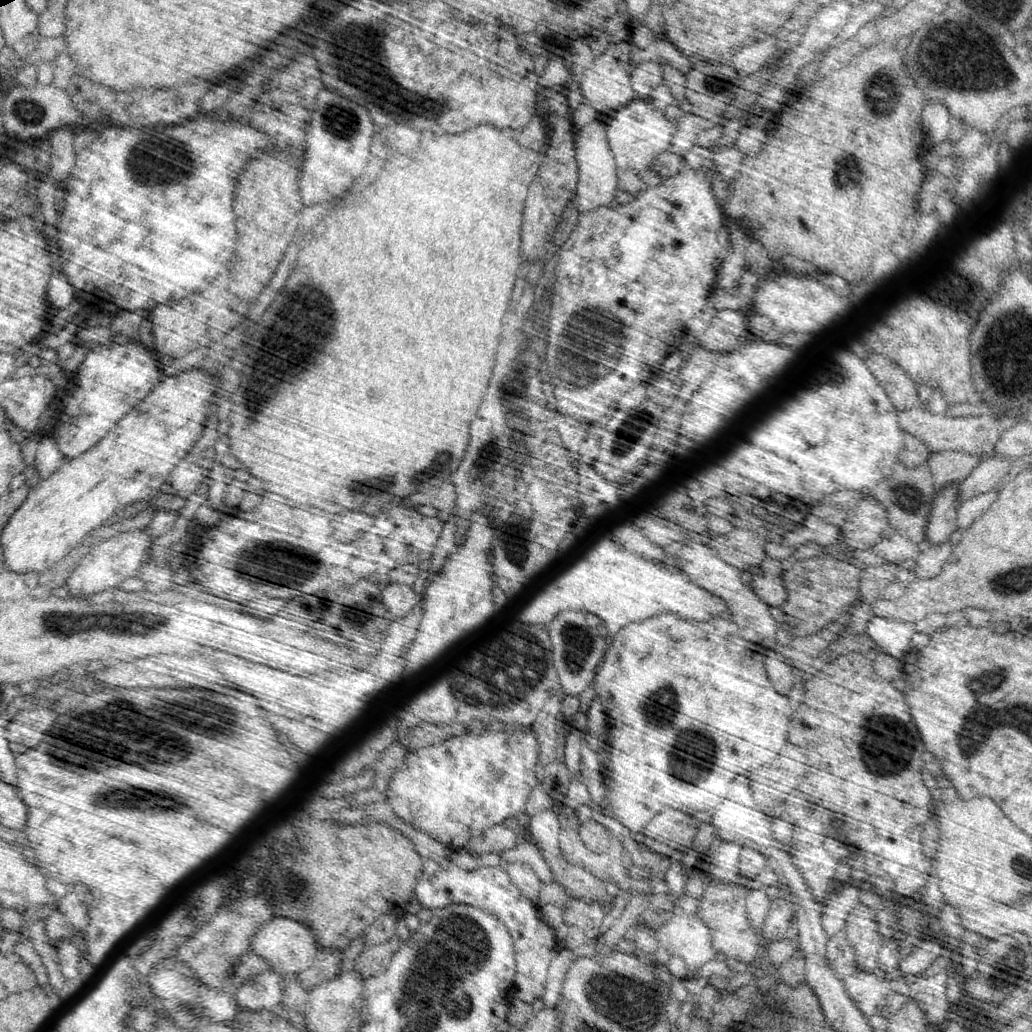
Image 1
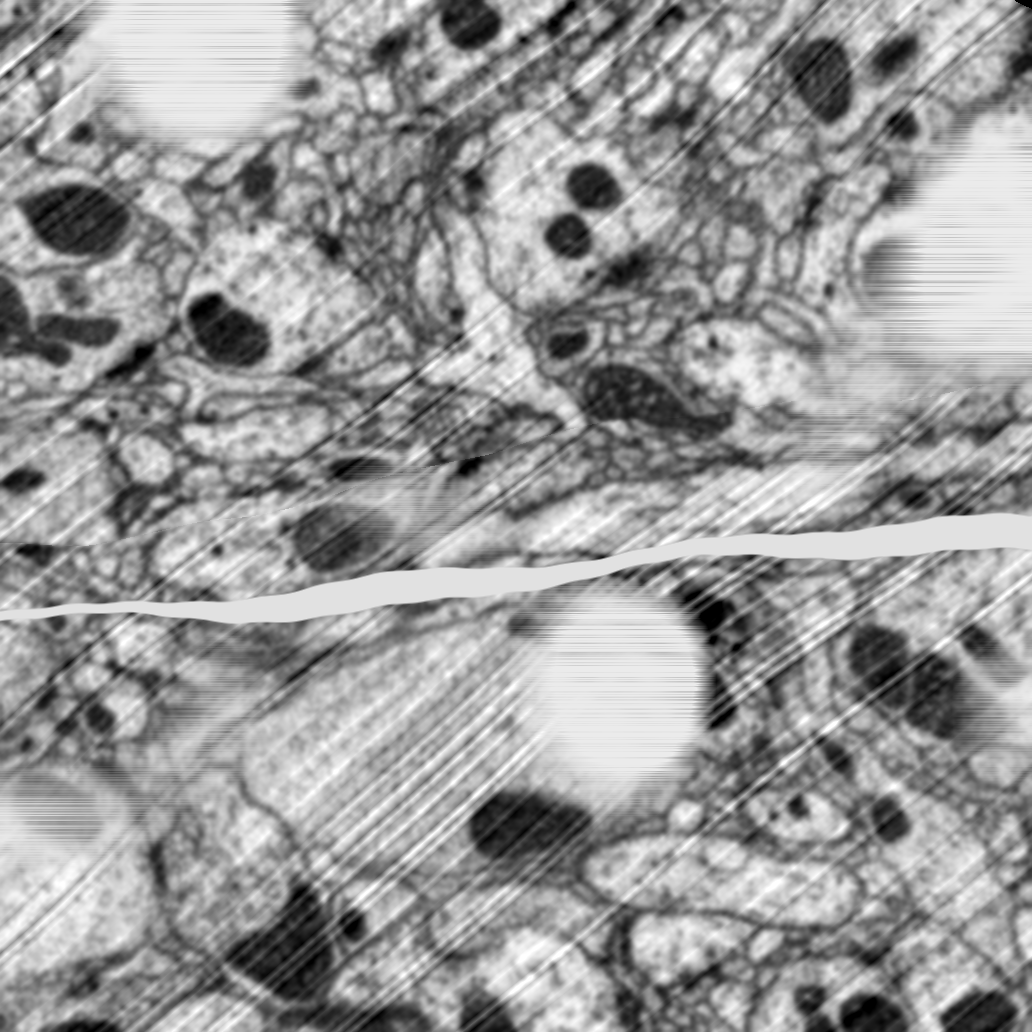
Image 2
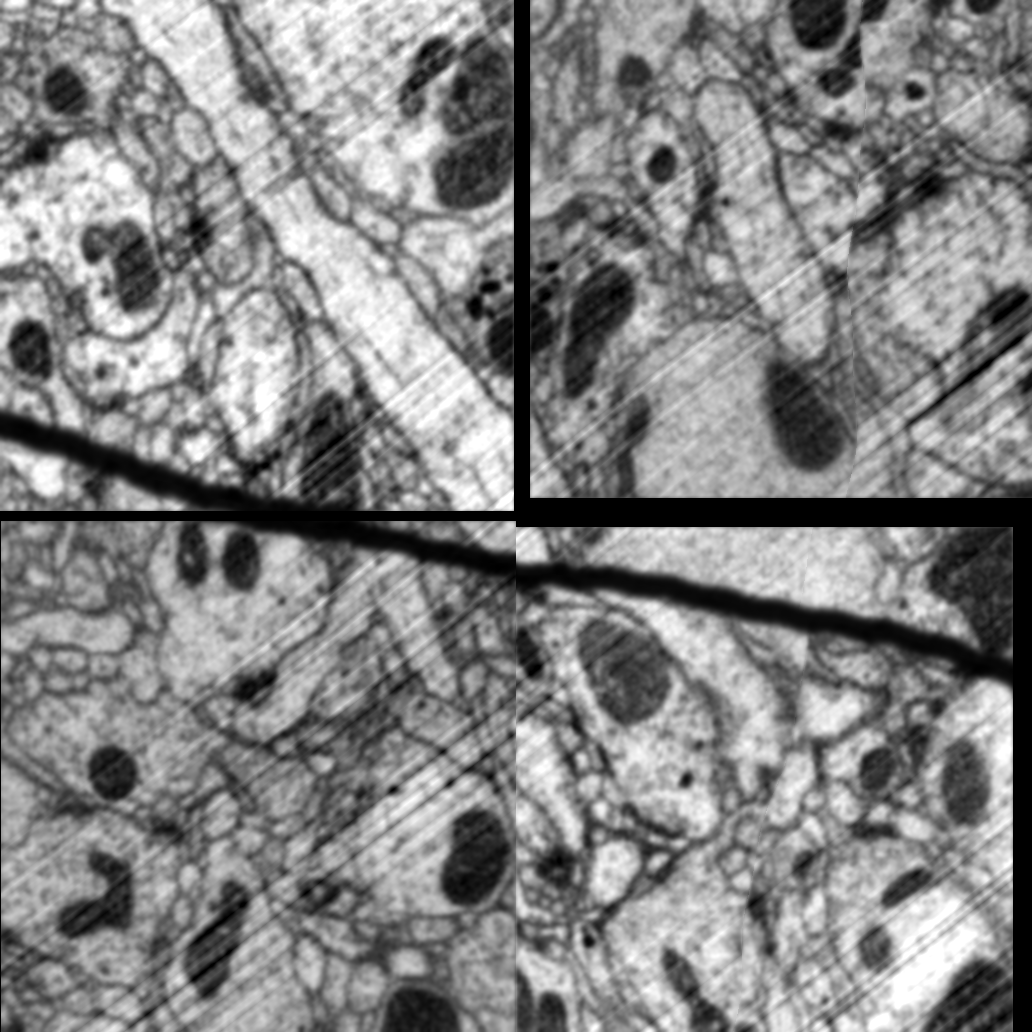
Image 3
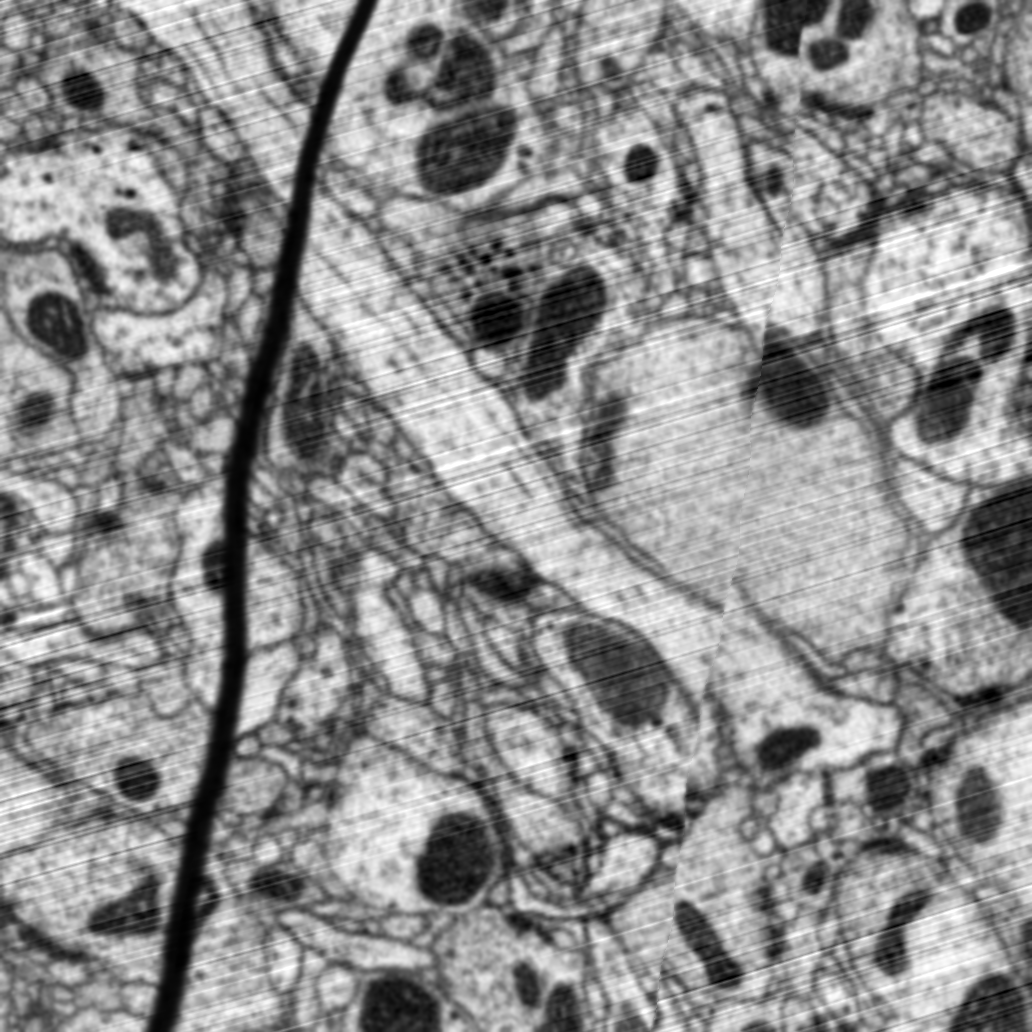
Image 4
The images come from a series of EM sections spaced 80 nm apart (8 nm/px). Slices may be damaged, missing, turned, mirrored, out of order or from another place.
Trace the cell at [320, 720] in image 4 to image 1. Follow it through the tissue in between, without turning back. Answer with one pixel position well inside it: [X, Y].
[752, 615]

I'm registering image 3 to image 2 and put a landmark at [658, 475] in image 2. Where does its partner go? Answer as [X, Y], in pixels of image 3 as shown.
[409, 443]

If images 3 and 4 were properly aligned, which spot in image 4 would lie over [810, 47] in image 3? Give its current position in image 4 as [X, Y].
[789, 53]

